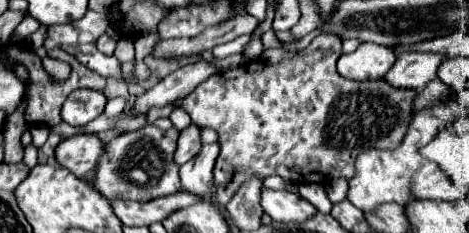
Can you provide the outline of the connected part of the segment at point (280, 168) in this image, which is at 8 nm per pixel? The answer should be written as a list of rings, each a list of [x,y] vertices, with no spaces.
[[[321,33],[311,41],[307,49],[297,59],[287,59],[277,65],[265,63],[261,59],[249,61],[239,69],[211,75],[201,83],[191,95],[177,101],[191,115],[191,119],[201,127],[211,127],[219,133],[221,153],[215,163],[215,201],[225,205],[237,187],[245,183],[251,175],[269,177],[279,175],[293,183],[329,181],[329,179],[351,179],[355,175],[355,159],[369,147],[393,149],[401,143],[409,121],[413,117],[413,89],[393,89],[387,81],[367,81],[355,83],[343,79],[337,73],[336,63],[342,55],[342,41],[335,35]]]

